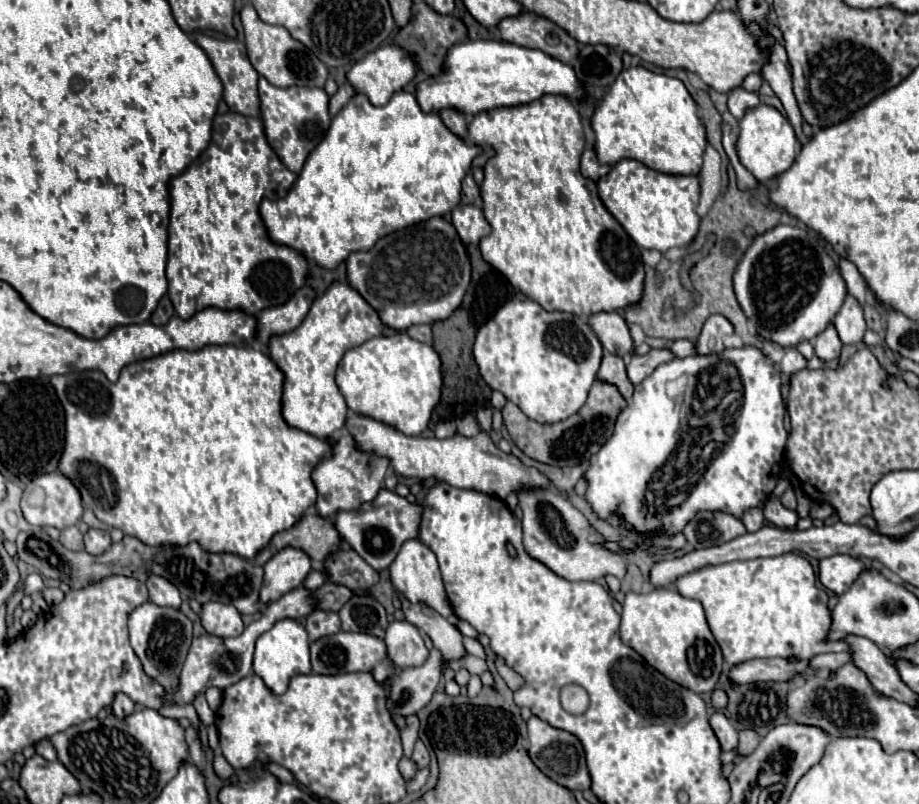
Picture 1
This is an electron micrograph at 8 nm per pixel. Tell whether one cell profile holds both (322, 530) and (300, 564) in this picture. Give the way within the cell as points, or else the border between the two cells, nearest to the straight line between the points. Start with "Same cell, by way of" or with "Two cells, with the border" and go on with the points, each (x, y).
Two cells, with the border (262, 568), (278, 551), (280, 551), (280, 549), (285, 548), (301, 549), (304, 553), (306, 553), (308, 557), (310, 557), (313, 565)

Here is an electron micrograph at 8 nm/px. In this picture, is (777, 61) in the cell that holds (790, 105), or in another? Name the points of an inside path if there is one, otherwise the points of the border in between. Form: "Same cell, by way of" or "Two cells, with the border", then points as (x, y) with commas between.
Same cell, by way of (779, 84)

